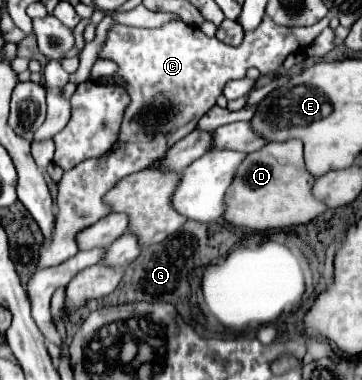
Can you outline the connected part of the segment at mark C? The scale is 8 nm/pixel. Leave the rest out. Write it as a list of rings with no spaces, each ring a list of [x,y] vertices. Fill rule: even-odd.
[[[264,17],[256,29],[246,31],[240,47],[224,45],[214,37],[206,37],[198,27],[190,27],[180,21],[158,29],[114,25],[100,57],[108,57],[118,63],[116,77],[124,77],[128,81],[126,91],[132,103],[124,113],[114,151],[110,151],[108,157],[82,161],[74,169],[66,171],[58,181],[54,233],[46,245],[40,245],[38,269],[54,267],[74,257],[78,251],[74,241],[76,233],[110,213],[102,197],[122,177],[148,169],[176,141],[194,131],[198,119],[216,103],[230,79],[242,79],[250,67],[260,69],[264,75],[276,73],[288,55],[308,47],[322,33],[322,29],[328,27],[328,23],[330,19],[324,17],[314,27],[284,27],[270,21],[270,17]]]

